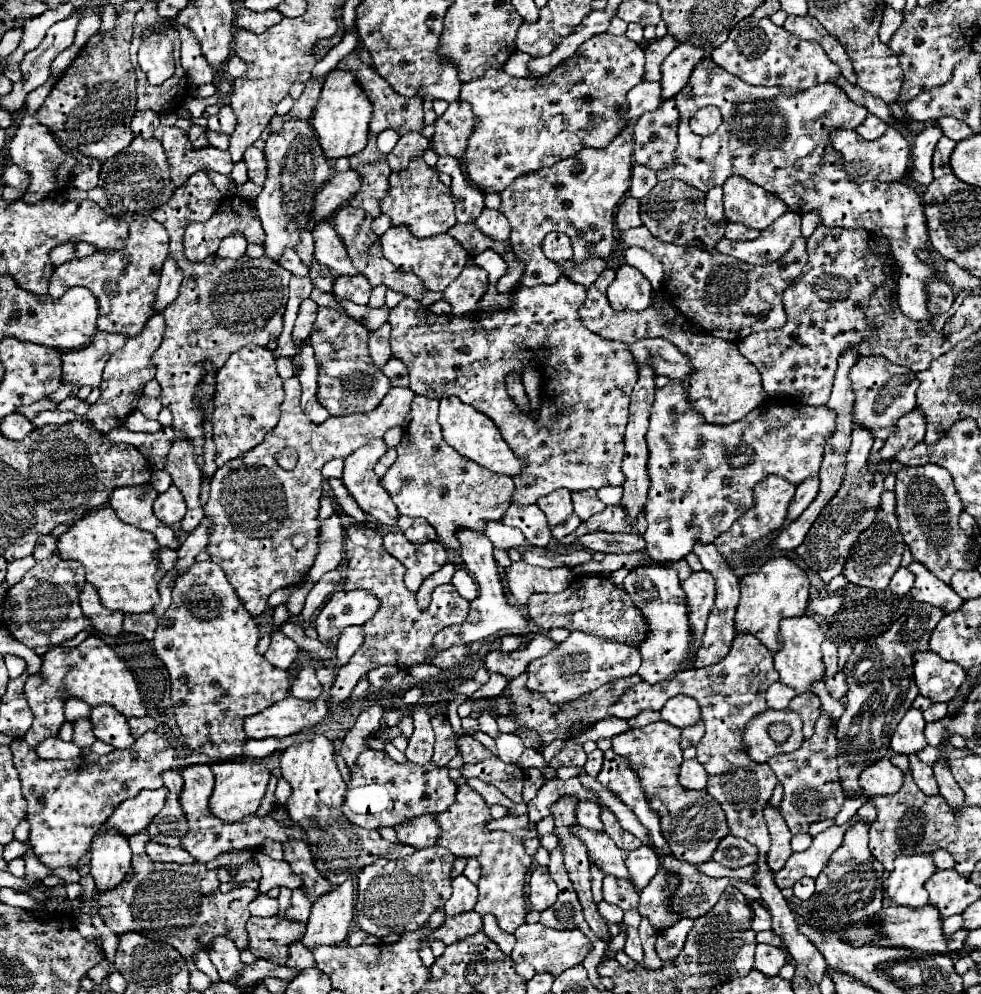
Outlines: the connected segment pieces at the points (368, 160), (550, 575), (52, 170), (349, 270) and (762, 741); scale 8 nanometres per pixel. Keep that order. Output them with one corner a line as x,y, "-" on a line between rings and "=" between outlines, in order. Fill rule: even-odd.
369,132
369,142
365,150
351,156
349,164
351,170
355,170
361,176
361,188
349,204
353,208
363,208
373,218
377,218
381,214
379,198
387,194
387,178
391,174
391,168
387,164
387,154
379,152
377,136
373,132
=
523,560
513,562
505,568
505,580
509,592
515,596
519,606
527,604
527,598
537,592
563,592
573,582
573,572
569,568
533,568
=
49,76
49,80
47,80
43,86
35,88
33,92
27,94
27,106
25,106
23,120
19,122
19,126
17,126
17,130
15,130
15,136
13,136
13,140
9,142
9,160
11,160
13,164
17,164
17,166
23,166
23,170
27,170
27,172
31,174
31,184
29,184
29,188
27,188
27,194
23,196
25,202
39,202
39,200
47,198
51,192
61,192
61,190
67,186
67,182
69,182
69,178
71,178
71,172
73,172
73,168
75,168
75,158
71,158
69,154
65,154
65,152
57,146
53,134
51,134
43,124
33,122
35,112
41,108
41,104
43,104
45,98
49,96
53,84
55,84
55,78
=
319,222
313,228
315,238
315,260
333,270
333,274
357,274
351,258
345,252
341,238
337,236
335,228
329,222
=
767,708
763,712
759,712
755,718
749,720
749,724
743,730
743,750
747,752
747,756
753,762
767,762
771,756
775,754
785,754
785,752
793,752
803,744
803,722
801,716
793,710
773,710
-
769,722
787,722
793,728
793,734
787,742
777,744
769,738
767,734
767,726

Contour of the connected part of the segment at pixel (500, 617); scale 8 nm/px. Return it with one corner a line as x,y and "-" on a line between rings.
459,530
457,538
461,542
461,560
467,566
469,574
477,580
479,584
479,596
471,602
471,612
463,624
447,626
439,634
435,634
431,650
427,652
427,658
435,658
439,652
457,646
457,644
473,644
477,640
483,640
499,630
507,630
511,634
523,634
529,630
527,618
521,614
521,608
511,608
505,594
503,594
503,584
499,576
497,562
493,558
493,544
485,534
475,534
473,530

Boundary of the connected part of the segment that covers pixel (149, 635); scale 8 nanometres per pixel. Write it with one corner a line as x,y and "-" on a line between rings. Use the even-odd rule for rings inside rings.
125,614
123,630
133,632
133,634
141,634
145,640
153,640
155,626
157,626
155,614

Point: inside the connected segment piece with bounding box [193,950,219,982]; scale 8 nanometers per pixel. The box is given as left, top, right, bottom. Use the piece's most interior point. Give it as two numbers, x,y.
201,958

